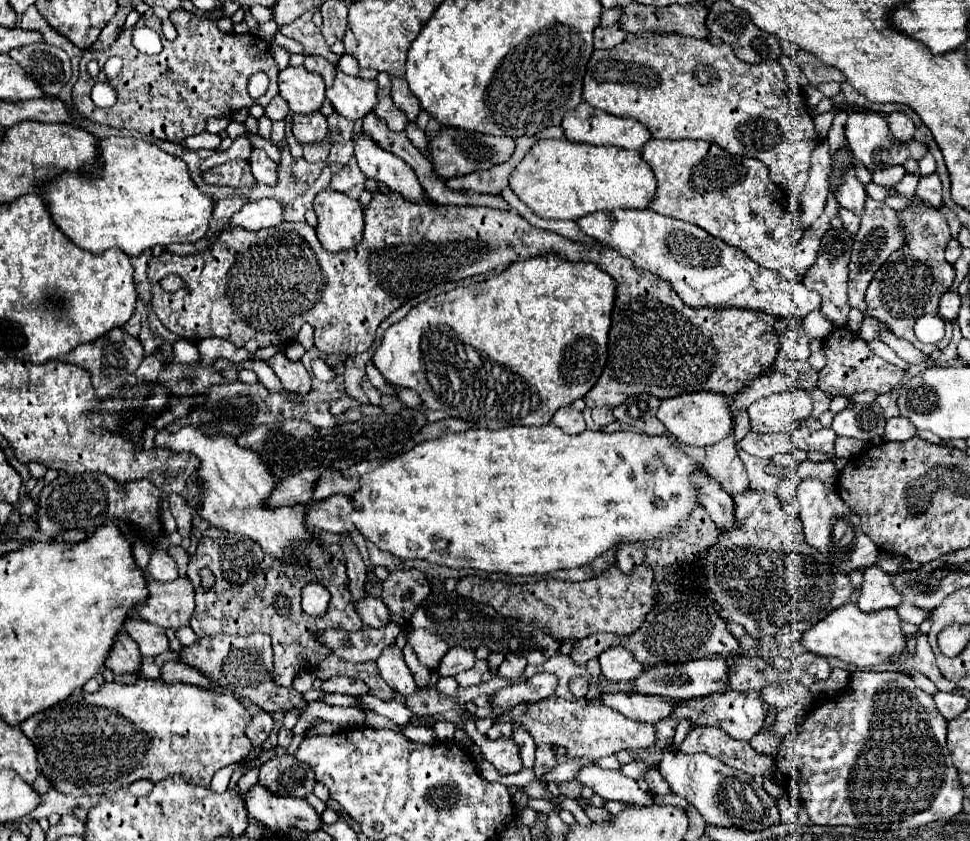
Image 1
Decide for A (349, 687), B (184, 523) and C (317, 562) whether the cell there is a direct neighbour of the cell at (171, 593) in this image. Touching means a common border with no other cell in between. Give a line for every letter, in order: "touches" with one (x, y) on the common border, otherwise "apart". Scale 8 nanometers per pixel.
A: apart
B: apart
C: touches (193, 598)

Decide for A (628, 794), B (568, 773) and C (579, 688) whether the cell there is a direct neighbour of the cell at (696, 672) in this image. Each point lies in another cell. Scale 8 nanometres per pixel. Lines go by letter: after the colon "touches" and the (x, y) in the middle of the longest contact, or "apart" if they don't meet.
A: apart
B: apart
C: apart

